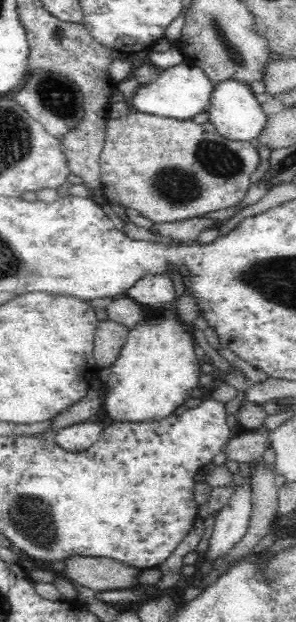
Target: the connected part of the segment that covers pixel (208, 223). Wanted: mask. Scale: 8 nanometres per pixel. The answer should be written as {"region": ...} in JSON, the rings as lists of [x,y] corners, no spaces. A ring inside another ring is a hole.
{"region":[[[201,215],[171,223],[157,224],[152,231],[164,236],[170,236],[183,243],[193,243],[205,229],[215,228],[216,226],[215,219]]]}

